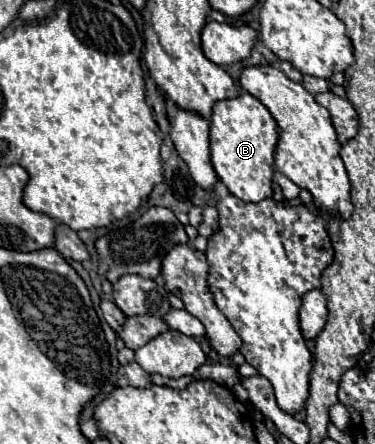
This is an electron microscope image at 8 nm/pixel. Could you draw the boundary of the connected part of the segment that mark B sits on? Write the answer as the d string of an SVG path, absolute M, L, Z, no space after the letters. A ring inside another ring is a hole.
M249 92L231 100L221 100L211 114L211 164L217 178L227 190L243 202L259 202L271 198L273 182L273 150L277 144L277 124L269 110Z

